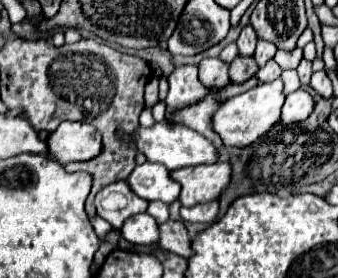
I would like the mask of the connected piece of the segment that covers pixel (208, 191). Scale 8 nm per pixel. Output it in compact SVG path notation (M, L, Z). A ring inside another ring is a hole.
M217 160L214 164L185 167L171 172L181 184L181 204L195 206L203 202L217 202L231 184L231 164Z

